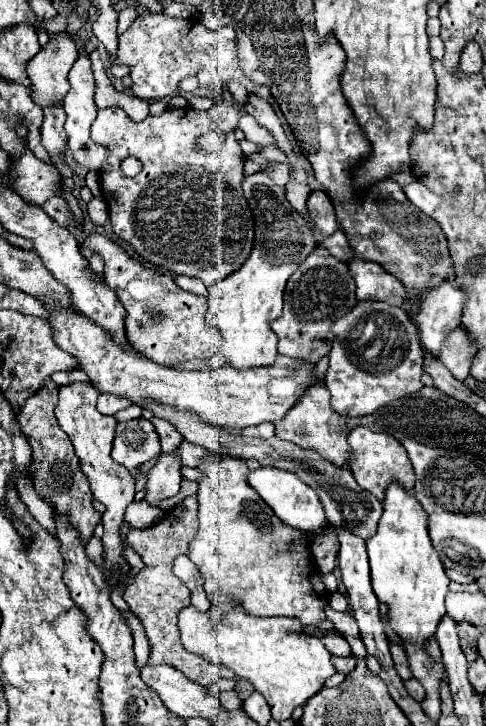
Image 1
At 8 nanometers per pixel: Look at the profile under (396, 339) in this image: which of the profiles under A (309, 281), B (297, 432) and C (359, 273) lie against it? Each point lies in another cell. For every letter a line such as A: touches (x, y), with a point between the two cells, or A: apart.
A: touches (331, 324)
B: touches (330, 400)
C: touches (381, 301)

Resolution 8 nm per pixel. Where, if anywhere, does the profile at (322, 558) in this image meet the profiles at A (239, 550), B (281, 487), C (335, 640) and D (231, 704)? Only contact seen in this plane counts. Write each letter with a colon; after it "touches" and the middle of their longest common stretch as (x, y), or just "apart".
A: touches (312, 556)
B: touches (321, 530)
C: apart
D: apart

